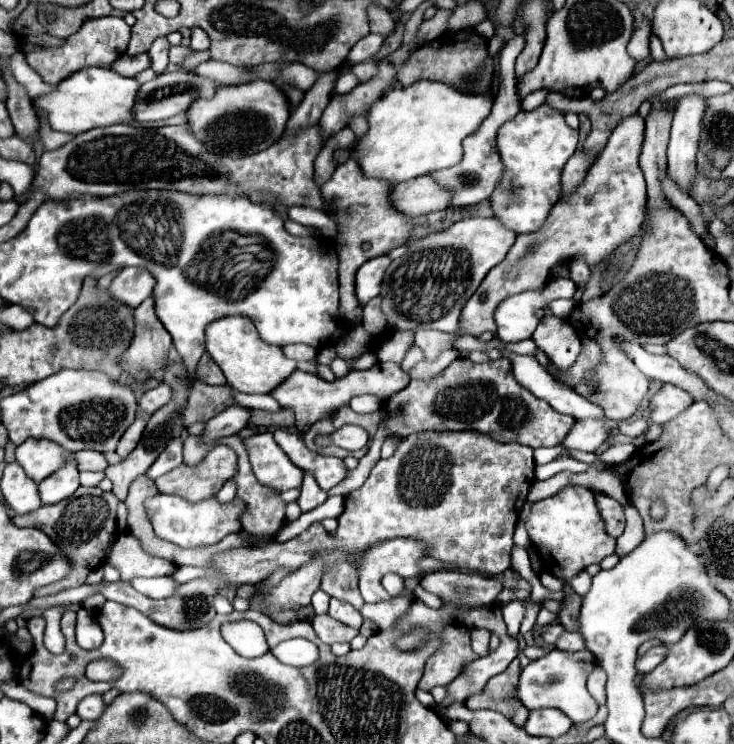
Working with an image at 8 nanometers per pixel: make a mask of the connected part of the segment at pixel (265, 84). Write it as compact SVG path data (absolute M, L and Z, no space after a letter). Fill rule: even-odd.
M251 81L245 85L221 85L215 89L215 93L211 97L197 97L191 101L189 109L183 111L183 115L187 117L189 131L199 141L203 141L211 153L237 159L237 157L253 155L253 153L267 149L283 135L285 123L289 119L289 105L287 105L285 95L271 81Z

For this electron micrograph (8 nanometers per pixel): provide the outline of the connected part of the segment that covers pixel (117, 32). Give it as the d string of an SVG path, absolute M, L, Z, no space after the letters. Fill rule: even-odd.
M107 16L87 19L83 27L75 35L67 37L59 47L35 47L25 57L27 57L29 67L35 69L45 83L57 85L59 81L63 81L65 77L69 77L71 73L79 69L107 67L113 61L117 61L127 50L130 34L131 27L123 18Z

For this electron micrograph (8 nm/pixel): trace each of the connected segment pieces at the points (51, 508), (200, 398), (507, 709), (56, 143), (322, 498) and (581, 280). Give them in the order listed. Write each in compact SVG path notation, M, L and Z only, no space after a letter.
M79 487L75 495L69 499L57 503L57 505L43 505L33 513L17 515L13 517L13 523L17 527L37 527L41 529L49 539L55 541L55 545L61 549L61 553L69 559L71 571L61 581L55 581L47 587L37 589L35 597L39 595L51 595L59 593L69 587L79 587L87 579L87 567L95 569L101 567L105 561L105 553L109 545L113 545L117 537L117 497L113 493L105 493L99 487Z
M197 381L191 389L189 403L187 403L187 409L183 415L183 423L185 423L185 427L189 427L195 421L209 421L211 417L215 417L229 405L233 405L229 385L211 387L211 385Z
M515 658L501 673L487 681L485 689L479 695L473 695L465 701L469 709L491 709L499 711L515 725L525 727L529 711L515 699L515 687L521 673L520 661Z
M39 117L39 121L41 121L41 135L39 135L39 139L41 139L41 143L43 143L43 147L45 147L45 151L51 151L51 149L57 149L57 147L61 147L61 145L65 145L67 141L71 141L73 139L73 135L67 135L67 133L57 133L57 131L53 131L53 129L49 129L49 125Z
M305 473L305 479L303 479L303 487L301 487L301 497L299 497L299 507L301 511L311 511L315 507L319 507L321 503L325 503L329 497L329 493L325 493L317 481L313 479L311 473Z
M575 259L571 261L569 265L569 277L573 279L573 283L577 285L577 293L573 295L573 303L579 303L581 301L581 293L583 293L583 287L589 283L589 277L591 277L591 271L587 265L583 265L585 261L583 259Z

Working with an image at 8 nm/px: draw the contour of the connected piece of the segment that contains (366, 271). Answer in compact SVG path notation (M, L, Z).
M387 255L369 259L364 263L355 274L355 294L361 305L367 305L373 297L379 295L381 289L381 277L387 269L391 259Z

